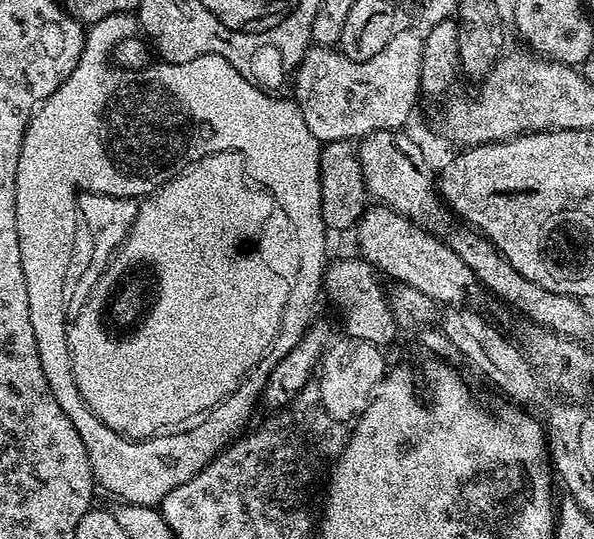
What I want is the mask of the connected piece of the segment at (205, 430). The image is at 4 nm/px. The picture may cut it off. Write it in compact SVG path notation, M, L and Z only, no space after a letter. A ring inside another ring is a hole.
M98 19L96 23L90 24L85 35L79 64L75 66L71 76L41 104L27 125L27 132L23 138L21 153L17 161L17 237L21 245L21 269L25 269L25 285L29 289L29 318L33 325L33 337L37 337L37 353L41 357L41 369L45 373L45 381L49 381L49 389L53 392L57 405L61 405L65 417L73 421L73 429L77 429L81 441L85 441L85 453L89 453L89 465L93 469L96 484L102 490L104 487L109 494L116 495L116 500L158 508L170 491L177 489L179 485L185 485L185 481L201 473L205 465L212 463L225 447L244 434L248 426L246 423L250 421L251 414L255 411L255 402L257 404L260 402L263 387L267 384L270 374L273 373L281 359L297 345L297 341L301 341L301 337L316 318L315 302L318 301L319 295L321 299L324 294L323 273L329 262L329 254L327 255L329 232L321 217L321 181L319 180L321 144L317 137L313 137L313 133L309 133L309 125L305 125L305 117L301 117L298 103L290 98L279 99L283 97L275 93L268 94L259 87L253 86L248 79L241 77L241 73L237 73L237 69L233 69L233 65L229 65L229 61L216 55L202 55L188 63L155 61L139 71L114 69L109 66L107 26L109 23L105 19ZM235 151L247 155L248 165L255 170L256 181L261 186L268 187L272 196L267 191L261 191L249 185L245 177L243 159ZM175 171L183 172L164 187L159 187L166 179L173 178ZM80 189L136 201L142 200L142 195L149 194L151 190L156 190L147 200L139 203L139 212L133 221L131 232L127 235L123 246L115 252L111 262L107 264L107 270L99 276L99 280L89 291L91 307L87 307L87 311L95 311L95 323L102 323L105 321L105 308L109 302L109 296L116 284L120 282L119 274L122 271L127 271L130 267L148 267L155 274L155 283L159 286L159 292L156 295L154 292L153 302L148 306L147 313L138 326L130 333L124 334L127 335L124 339L115 335L107 339L115 355L111 355L111 351L99 351L99 359L103 359L103 363L95 363L95 351L83 351L83 315L75 311L71 319L71 328L67 331L67 291L63 286L67 283L67 270L71 267L71 254L75 251L77 192ZM263 291L267 291L267 307L263 307ZM271 311L275 311L275 323L280 325L279 330L276 327L267 327L267 323L263 323L263 319L271 315ZM271 344L275 347L275 351L270 349ZM83 355L91 355L91 363L87 363ZM256 356L264 356L267 359L267 363L263 363L263 371L255 371L255 375L250 374L251 383L247 383L247 387L239 387L239 383L246 377L243 371L250 367ZM87 367L91 367L91 399L83 400L79 389L83 387L83 379L87 379L87 375L83 375ZM210 407L215 408L200 423L193 424L188 431L159 435L162 431L169 430L170 427L179 427L182 423L197 418L202 411L207 411Z

